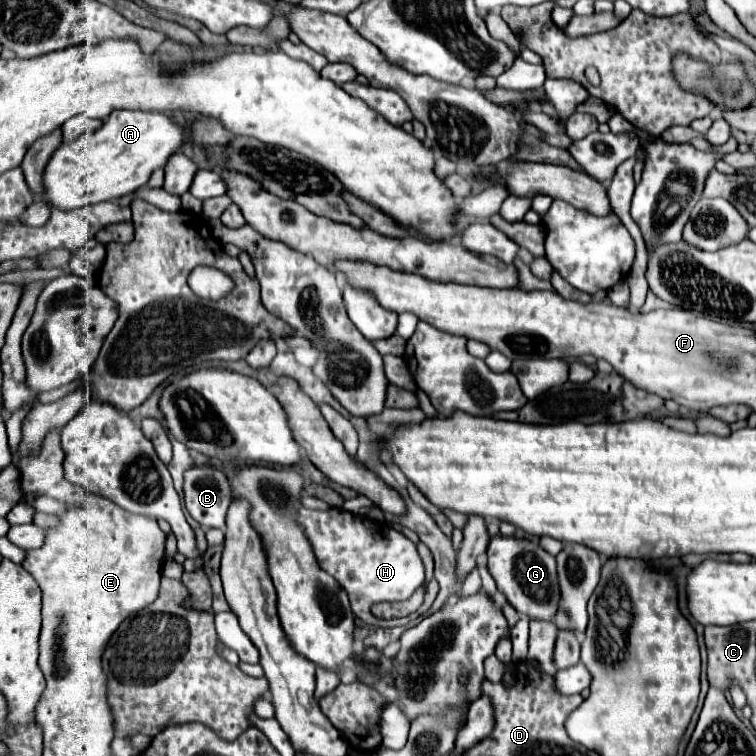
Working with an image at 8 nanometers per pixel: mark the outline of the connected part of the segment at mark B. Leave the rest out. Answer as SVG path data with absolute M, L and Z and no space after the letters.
M194 466L184 474L184 504L204 528L226 530L226 510L232 502L228 476L216 466Z

